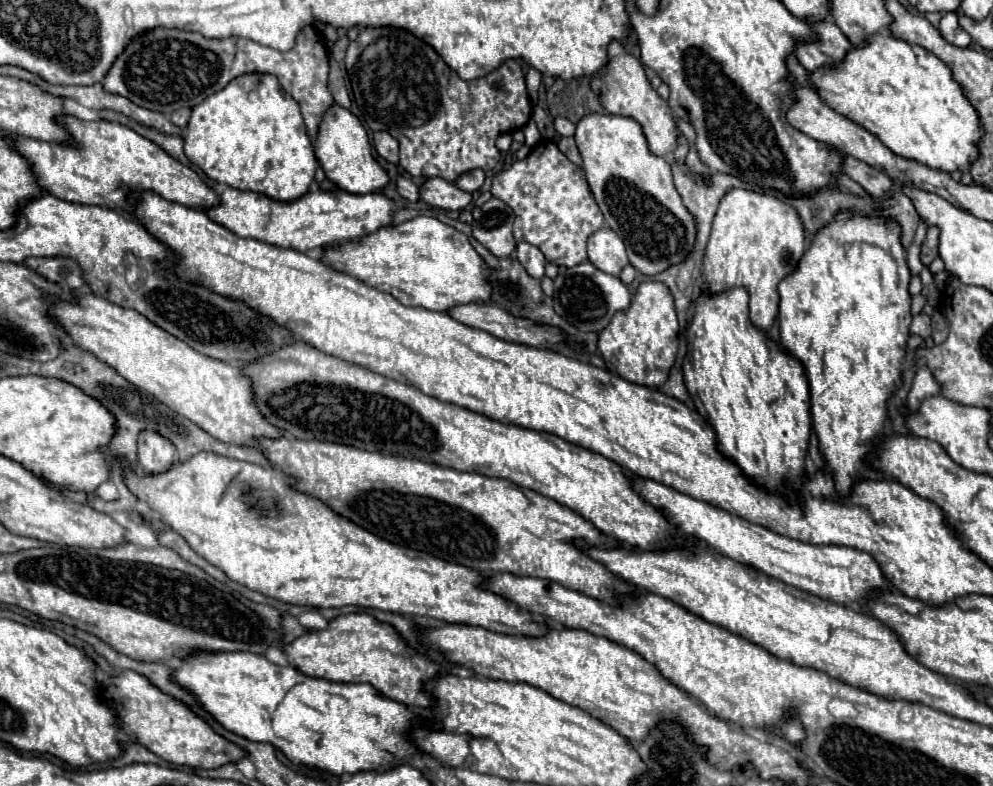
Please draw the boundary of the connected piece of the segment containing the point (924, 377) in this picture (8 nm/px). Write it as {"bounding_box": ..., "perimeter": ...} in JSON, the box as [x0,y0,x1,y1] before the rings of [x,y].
{"bounding_box":[908,367,940,411],"perimeter":[[[920,367],[914,381],[912,381],[910,393],[908,393],[908,407],[914,411],[922,399],[938,395],[938,393],[940,393],[940,385],[934,381],[928,367]]]}

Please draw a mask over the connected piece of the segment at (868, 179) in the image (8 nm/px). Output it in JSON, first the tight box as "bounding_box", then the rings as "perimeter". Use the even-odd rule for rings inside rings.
{"bounding_box":[842,155,896,197],"perimeter":[[[846,155],[846,159],[842,159],[842,173],[846,173],[848,177],[852,177],[856,183],[860,183],[870,195],[876,197],[884,197],[888,191],[896,189],[890,181],[890,177],[886,177],[884,173],[872,169],[870,165]]]}

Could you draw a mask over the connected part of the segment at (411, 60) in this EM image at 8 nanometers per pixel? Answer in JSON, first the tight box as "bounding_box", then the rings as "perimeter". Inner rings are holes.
{"bounding_box":[346,27,532,183],"perimeter":[[[384,27],[360,31],[358,39],[348,47],[346,69],[356,105],[366,125],[372,131],[388,131],[394,139],[398,139],[400,167],[414,177],[442,177],[454,183],[462,173],[472,169],[484,169],[486,173],[492,171],[500,161],[500,151],[494,145],[496,137],[524,127],[532,115],[522,59],[508,59],[480,79],[462,81],[430,45],[408,31]],[[494,85],[502,85],[502,91],[496,91]]]}

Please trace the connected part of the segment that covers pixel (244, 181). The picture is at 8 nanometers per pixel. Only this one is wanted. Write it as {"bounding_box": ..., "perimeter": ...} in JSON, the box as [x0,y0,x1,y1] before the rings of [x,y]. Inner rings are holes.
{"bounding_box":[184,73,318,201],"perimeter":[[[246,73],[242,77],[234,77],[234,81],[230,81],[222,91],[198,103],[186,125],[184,153],[210,179],[242,191],[262,193],[276,201],[302,197],[308,191],[318,165],[298,103],[280,87],[278,79],[268,73]]]}

